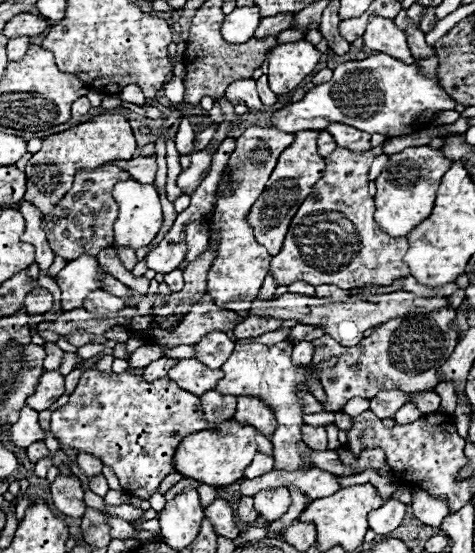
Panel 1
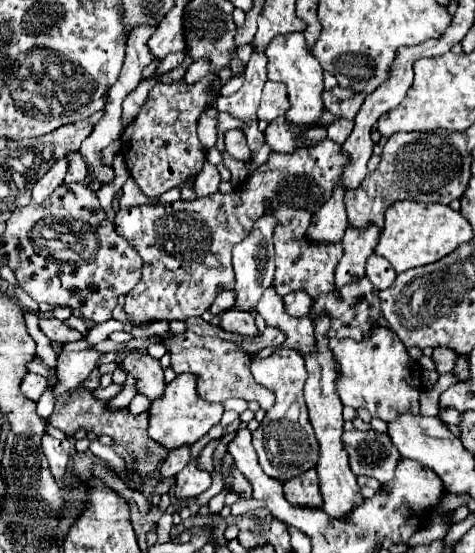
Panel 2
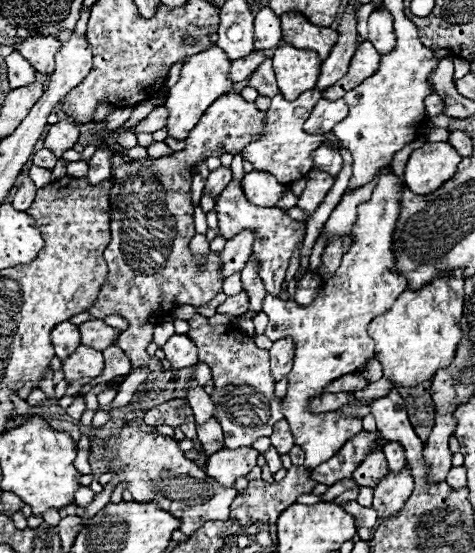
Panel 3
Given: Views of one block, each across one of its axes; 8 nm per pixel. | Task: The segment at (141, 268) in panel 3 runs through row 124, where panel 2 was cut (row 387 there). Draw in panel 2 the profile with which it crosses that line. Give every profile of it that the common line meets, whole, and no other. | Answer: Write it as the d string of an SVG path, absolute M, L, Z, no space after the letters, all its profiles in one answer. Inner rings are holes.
M190 330L174 334L166 332L160 336L166 352L172 358L172 370L176 374L192 372L196 376L196 390L198 396L206 402L224 402L228 398L244 398L246 402L256 401L263 410L268 411L275 403L275 396L264 386L258 386L250 374L250 356L240 352L236 344L210 338L210 336L198 336Z

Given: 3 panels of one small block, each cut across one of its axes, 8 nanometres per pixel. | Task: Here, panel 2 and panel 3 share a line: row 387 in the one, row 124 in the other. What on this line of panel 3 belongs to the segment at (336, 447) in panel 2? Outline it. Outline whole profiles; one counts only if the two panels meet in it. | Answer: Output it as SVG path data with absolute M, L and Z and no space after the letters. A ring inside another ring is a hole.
M320 98L310 118L306 120L304 130L308 134L328 134L338 122L342 122L342 118L346 118L346 114L348 114L348 106L342 98L340 100Z

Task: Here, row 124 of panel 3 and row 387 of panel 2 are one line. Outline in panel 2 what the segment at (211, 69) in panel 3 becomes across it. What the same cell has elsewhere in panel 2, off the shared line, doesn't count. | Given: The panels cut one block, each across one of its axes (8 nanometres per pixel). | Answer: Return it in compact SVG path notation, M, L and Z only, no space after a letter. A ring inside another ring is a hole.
M180 374L168 386L162 398L154 400L148 408L150 424L148 434L154 442L164 446L166 450L174 450L178 446L192 446L198 442L212 426L216 426L222 418L222 404L210 404L196 394L196 376L194 374Z

